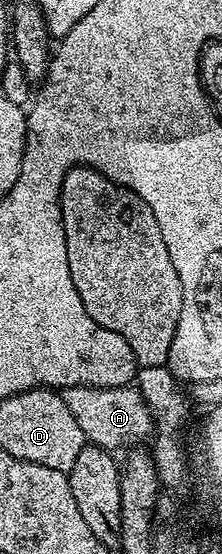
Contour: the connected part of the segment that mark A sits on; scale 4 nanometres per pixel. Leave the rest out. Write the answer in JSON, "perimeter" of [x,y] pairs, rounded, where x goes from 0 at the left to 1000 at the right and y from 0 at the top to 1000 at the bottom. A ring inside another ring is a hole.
{"perimeter":[[[608,693],[550,699],[333,695],[284,704],[279,715],[297,735],[315,735],[333,758],[351,762],[351,771],[369,771],[383,798],[491,814],[559,814],[649,798],[640,794],[662,789],[667,780],[671,785],[689,780],[685,740]]]}

